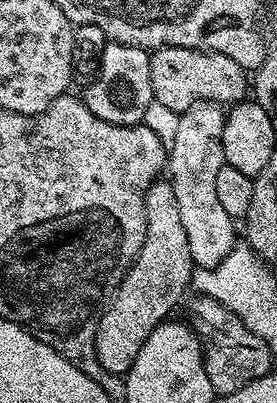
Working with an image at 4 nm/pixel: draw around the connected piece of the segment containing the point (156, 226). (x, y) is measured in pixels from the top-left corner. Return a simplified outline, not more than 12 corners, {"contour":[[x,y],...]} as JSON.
{"contour":[[169,181],[146,190],[146,232],[96,329],[125,377],[191,286]]}

